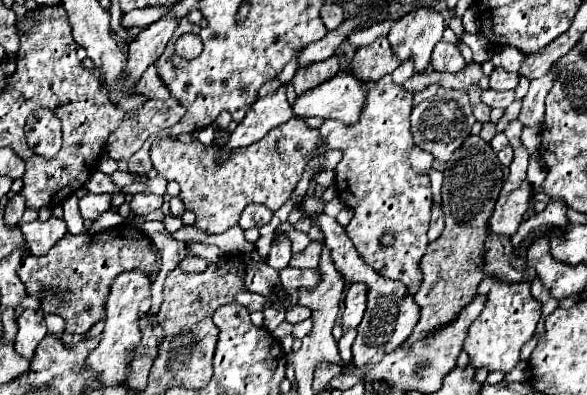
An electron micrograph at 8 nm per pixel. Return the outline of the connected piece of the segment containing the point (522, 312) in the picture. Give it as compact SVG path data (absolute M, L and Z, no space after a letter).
M497 281L493 283L487 305L483 307L481 315L473 321L467 339L465 339L465 351L471 357L471 365L475 369L487 367L489 371L503 371L509 373L517 361L521 347L533 337L535 327L541 319L541 303L533 299L531 295L531 283L505 283Z

